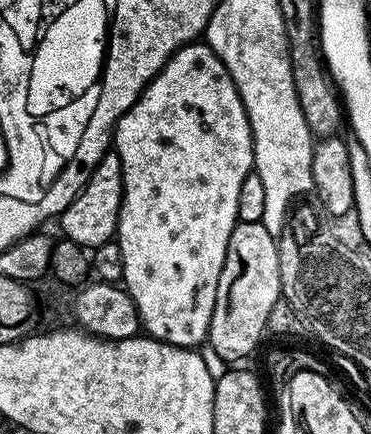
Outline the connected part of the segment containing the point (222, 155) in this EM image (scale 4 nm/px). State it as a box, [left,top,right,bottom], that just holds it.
[112,41,253,349]

